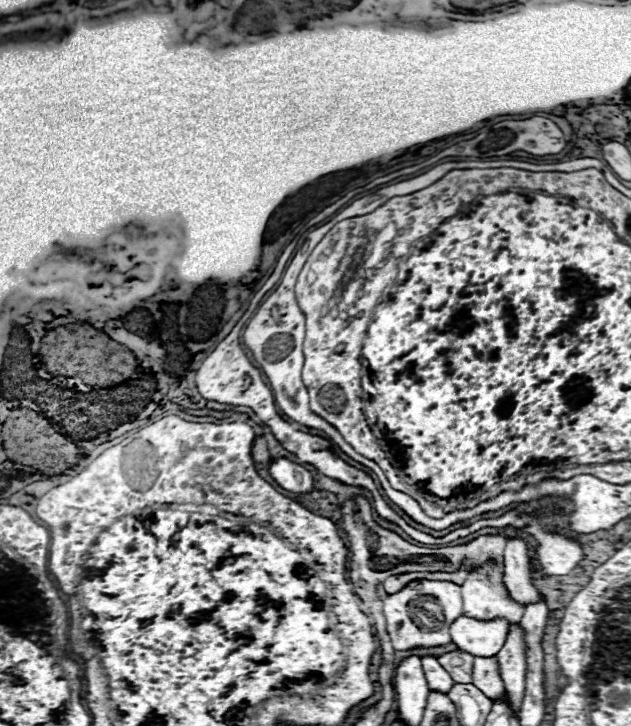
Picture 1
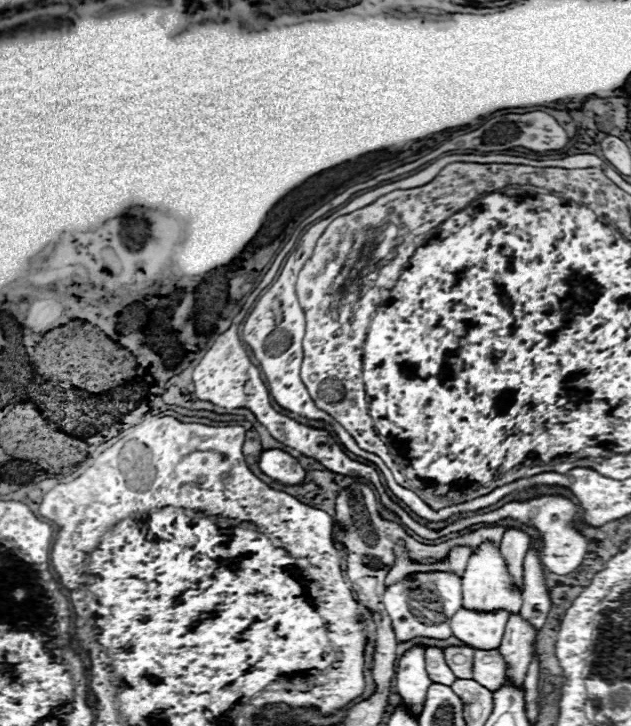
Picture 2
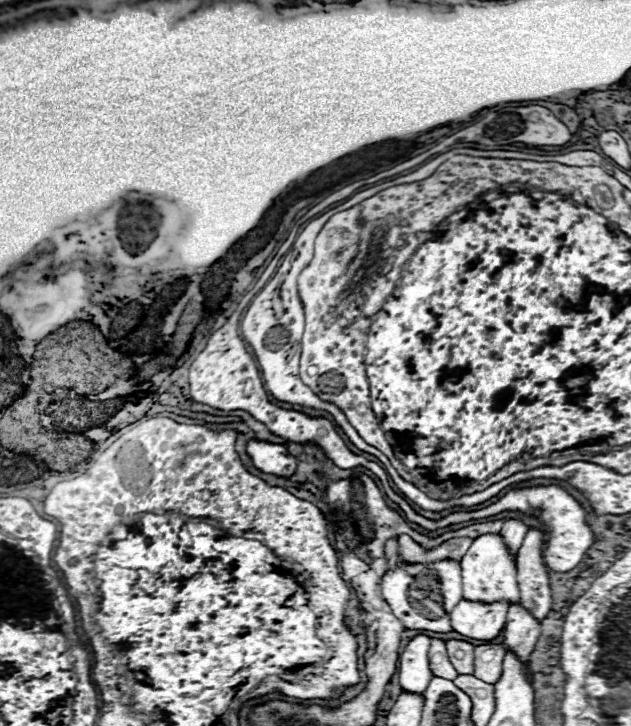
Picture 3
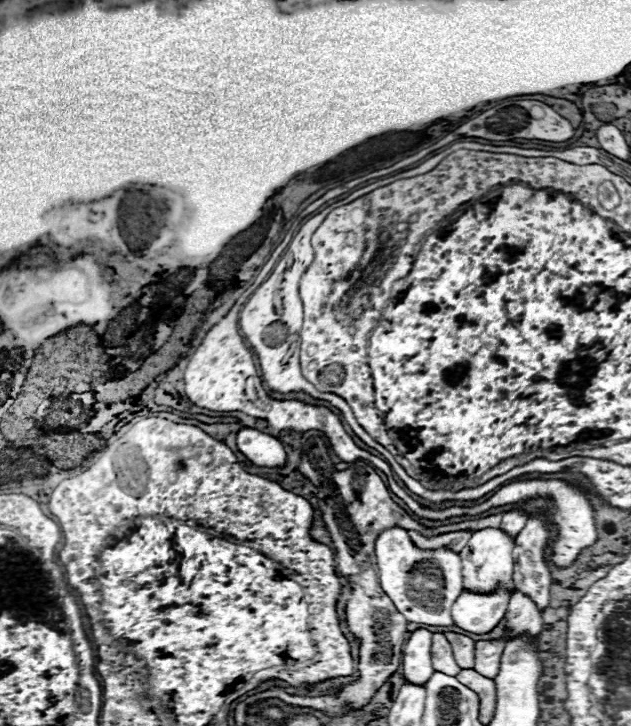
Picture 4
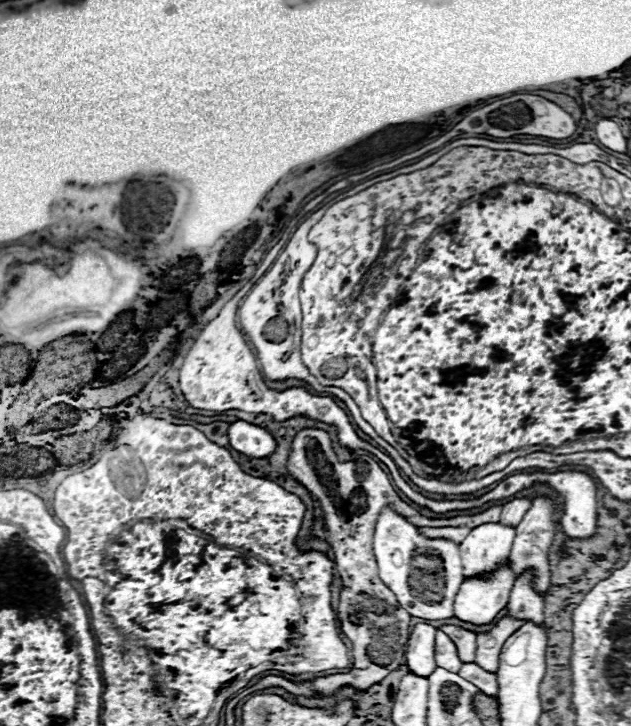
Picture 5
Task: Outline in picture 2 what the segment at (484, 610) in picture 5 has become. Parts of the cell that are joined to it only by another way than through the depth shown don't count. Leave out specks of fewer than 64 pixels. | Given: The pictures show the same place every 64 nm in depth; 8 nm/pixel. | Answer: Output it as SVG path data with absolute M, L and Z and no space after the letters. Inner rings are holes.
M460 608L450 620L452 634L464 640L470 648L498 648L504 636L508 614L506 610L476 612Z

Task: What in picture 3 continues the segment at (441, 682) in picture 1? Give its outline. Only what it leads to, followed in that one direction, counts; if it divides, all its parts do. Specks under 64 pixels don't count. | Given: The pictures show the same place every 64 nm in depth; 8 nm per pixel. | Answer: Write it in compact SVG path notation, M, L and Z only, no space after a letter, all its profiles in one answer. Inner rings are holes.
M438 638L432 640L430 650L428 650L428 658L430 658L430 670L434 676L448 678L448 680L454 680L458 676L458 672L454 670L454 666L450 664L450 658L446 654L446 642L444 640L438 640Z

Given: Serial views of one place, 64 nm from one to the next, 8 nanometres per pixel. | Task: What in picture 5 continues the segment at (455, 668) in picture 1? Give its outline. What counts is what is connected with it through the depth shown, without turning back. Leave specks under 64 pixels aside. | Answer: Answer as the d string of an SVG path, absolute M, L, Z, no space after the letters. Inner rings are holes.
M442 624L440 630L444 630L456 644L458 648L458 656L462 658L462 662L472 662L474 656L476 656L476 634L466 630L466 628L460 628L460 626L454 626L454 624Z

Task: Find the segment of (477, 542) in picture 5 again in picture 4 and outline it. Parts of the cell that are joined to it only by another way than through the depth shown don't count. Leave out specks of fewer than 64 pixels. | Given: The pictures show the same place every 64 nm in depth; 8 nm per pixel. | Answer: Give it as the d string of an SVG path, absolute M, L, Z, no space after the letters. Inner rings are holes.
M482 528L482 530L474 532L470 536L468 544L460 552L460 558L462 558L462 590L492 592L496 586L504 586L512 592L514 590L512 546L514 546L512 536L500 528Z

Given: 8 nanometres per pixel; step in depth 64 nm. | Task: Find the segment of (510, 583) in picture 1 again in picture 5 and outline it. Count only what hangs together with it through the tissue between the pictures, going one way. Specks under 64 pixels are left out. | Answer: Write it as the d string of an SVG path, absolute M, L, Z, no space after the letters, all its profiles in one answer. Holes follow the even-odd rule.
M510 498L508 502L502 504L502 514L500 522L516 526L522 520L522 514L530 508L530 498Z

